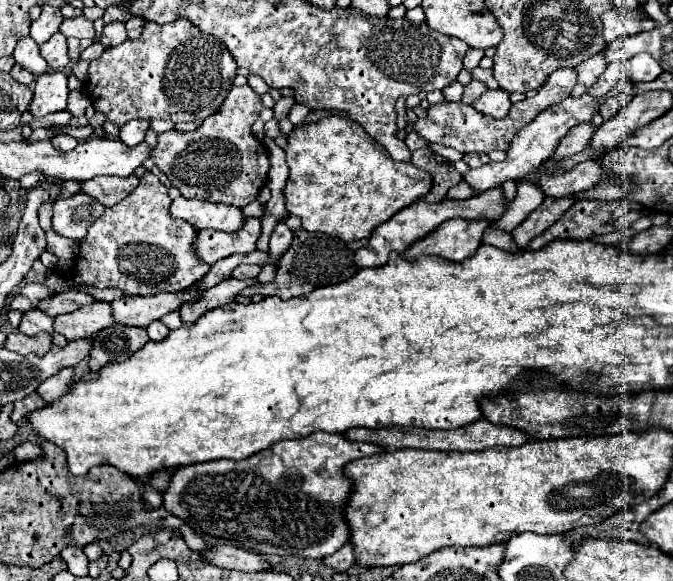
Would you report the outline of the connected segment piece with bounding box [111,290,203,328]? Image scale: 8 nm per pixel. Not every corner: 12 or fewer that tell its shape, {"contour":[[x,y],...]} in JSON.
{"contour":[[203,292],[123,296],[111,302],[117,322],[147,328]]}

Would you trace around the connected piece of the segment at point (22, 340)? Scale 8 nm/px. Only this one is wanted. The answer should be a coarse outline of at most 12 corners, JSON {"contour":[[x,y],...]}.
{"contour":[[21,332],[7,336],[3,348],[45,356],[51,348],[51,334]]}

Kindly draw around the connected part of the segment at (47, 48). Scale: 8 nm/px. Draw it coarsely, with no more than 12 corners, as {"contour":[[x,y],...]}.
{"contour":[[61,32],[41,44],[51,70],[69,64],[67,40]]}

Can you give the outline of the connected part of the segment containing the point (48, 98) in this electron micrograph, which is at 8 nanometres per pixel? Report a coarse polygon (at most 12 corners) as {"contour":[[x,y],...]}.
{"contour":[[63,72],[35,80],[29,112],[41,118],[65,110],[69,96]]}

